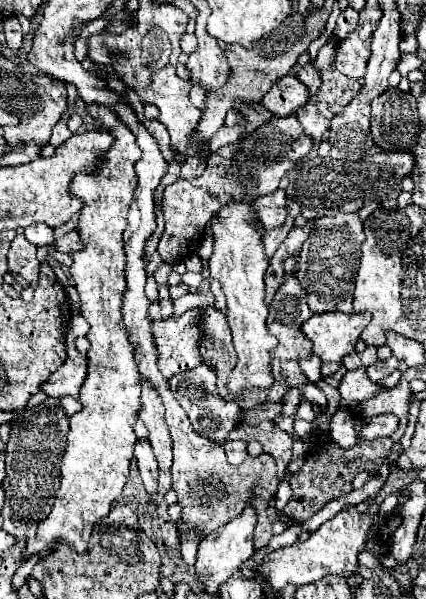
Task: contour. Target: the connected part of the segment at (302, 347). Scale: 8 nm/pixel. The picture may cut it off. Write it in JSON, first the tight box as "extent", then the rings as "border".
{"extent":[267,274,313,360],"border":[[[287,274],[285,282],[279,286],[273,302],[269,304],[269,318],[267,318],[267,328],[269,332],[279,340],[277,348],[271,352],[273,358],[279,360],[301,360],[301,358],[309,358],[311,356],[311,342],[309,338],[303,336],[301,332],[301,324],[305,320],[309,320],[313,316],[313,312],[307,306],[307,294],[305,288],[301,286],[301,282],[297,280],[295,274]]]}

